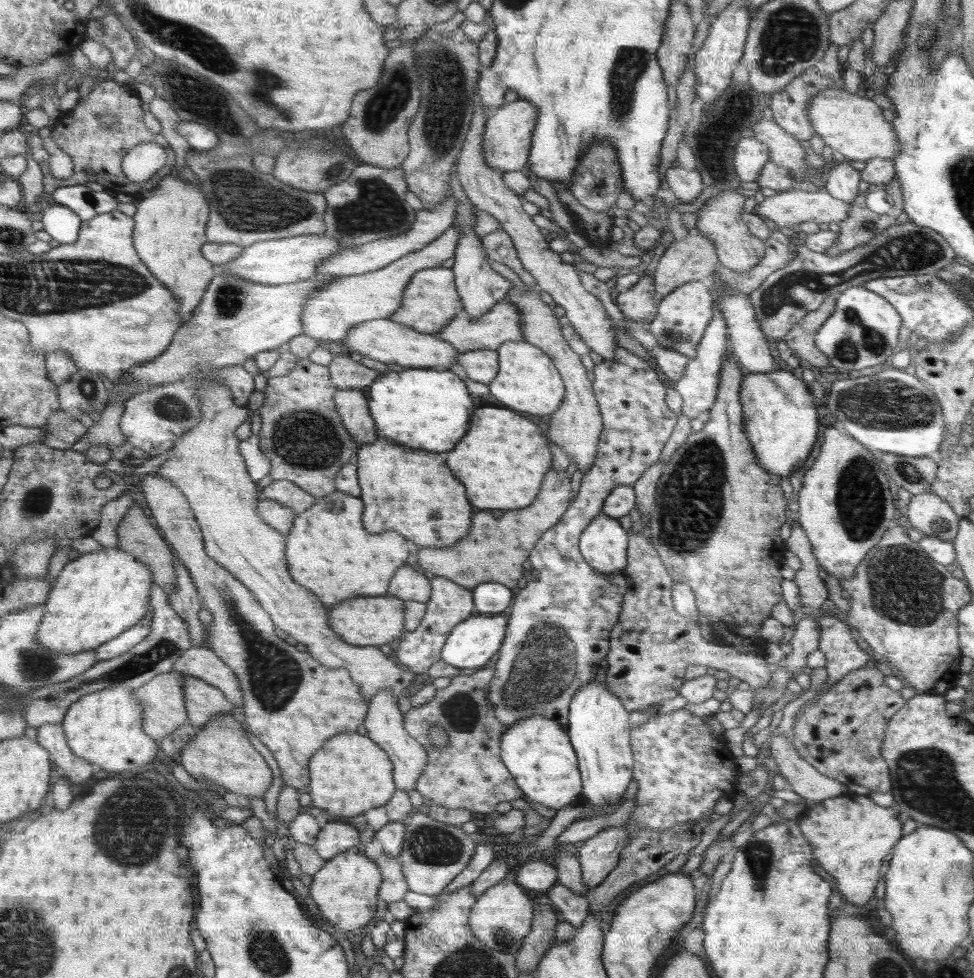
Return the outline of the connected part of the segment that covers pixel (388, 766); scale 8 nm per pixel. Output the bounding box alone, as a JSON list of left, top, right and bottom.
[309,732,395,818]

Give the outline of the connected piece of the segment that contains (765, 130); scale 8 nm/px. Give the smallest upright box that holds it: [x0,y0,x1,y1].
[752,108,813,174]

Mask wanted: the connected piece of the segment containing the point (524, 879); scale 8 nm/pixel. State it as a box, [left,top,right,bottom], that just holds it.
[517,859,557,893]

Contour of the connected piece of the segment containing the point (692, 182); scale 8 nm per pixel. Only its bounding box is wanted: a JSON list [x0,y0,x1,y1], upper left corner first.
[665,160,703,203]

